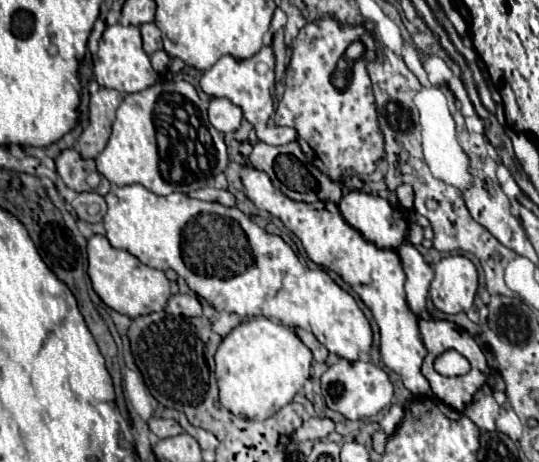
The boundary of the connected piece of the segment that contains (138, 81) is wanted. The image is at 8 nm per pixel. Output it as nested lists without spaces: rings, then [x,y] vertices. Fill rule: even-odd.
[[[112,25],[104,31],[98,47],[98,63],[94,65],[94,77],[98,85],[116,89],[120,93],[138,93],[158,81],[158,73],[152,69],[146,51],[142,49],[140,27],[136,25]]]

